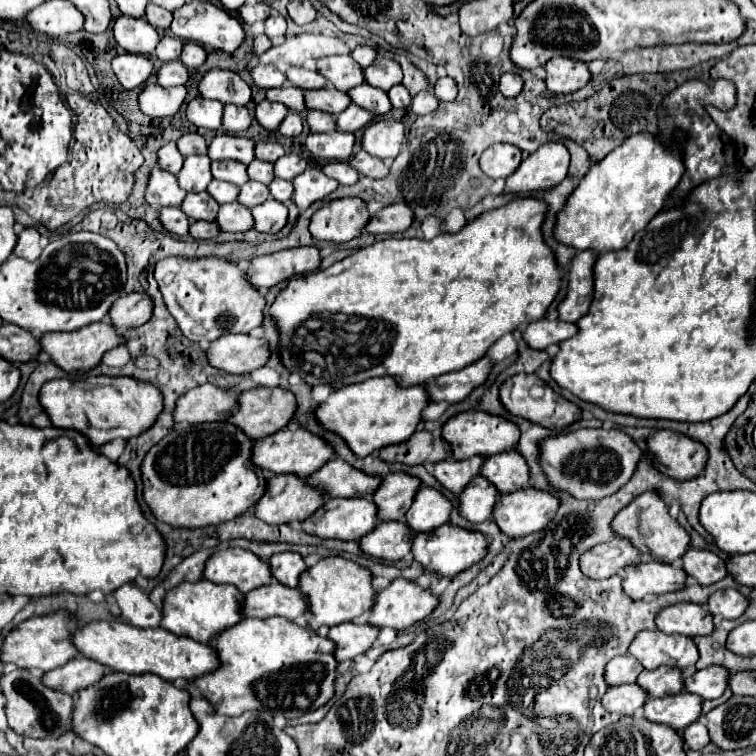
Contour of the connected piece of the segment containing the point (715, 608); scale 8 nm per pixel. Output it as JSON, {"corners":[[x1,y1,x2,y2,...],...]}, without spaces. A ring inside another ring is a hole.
{"corners":[[736,588,718,590,708,600,708,610,714,616,722,616,726,620,740,618,746,612,748,606,750,606,750,598,746,598,744,594,740,594]]}

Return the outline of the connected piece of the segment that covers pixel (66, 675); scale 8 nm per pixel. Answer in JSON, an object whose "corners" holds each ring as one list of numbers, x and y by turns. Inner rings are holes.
{"corners":[[78,656,72,662,46,672,44,684,50,686,52,690,60,690,64,694,74,696,76,692,100,682,104,674,106,674,106,668,100,666,100,662,86,656]]}

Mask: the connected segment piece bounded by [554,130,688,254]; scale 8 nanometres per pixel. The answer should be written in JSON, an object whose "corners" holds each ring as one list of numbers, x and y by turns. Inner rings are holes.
{"corners":[[676,130,670,144,660,144,656,134,640,132,624,140,624,146,618,146,600,160,590,172,580,180,578,188,570,194,566,206,558,214,554,228,556,238,562,244,574,246,576,250,592,248,598,254,610,250,622,250,636,232,644,230,652,216,656,216,674,186,684,174,684,146,688,134]]}

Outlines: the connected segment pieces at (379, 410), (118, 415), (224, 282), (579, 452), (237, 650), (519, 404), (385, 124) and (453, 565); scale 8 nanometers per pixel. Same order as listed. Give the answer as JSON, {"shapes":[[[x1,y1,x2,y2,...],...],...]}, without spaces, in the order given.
{"shapes":[[[370,378,360,384,338,388,326,402,316,410,318,422,340,434,350,450,364,458,382,446,398,444,408,440,422,420,422,412,428,406,428,392,420,386,400,386,396,378]],[[78,376,78,378,60,378,48,382,40,392,40,404,50,416,52,426,56,428,74,428,80,430,94,448,104,446,114,438,132,438,148,430,156,416,164,408,164,394,152,382,140,382,132,376]],[[170,256,156,264,154,278,164,294,170,314,176,318,188,340,218,340,228,332,248,334,252,328,258,328,264,322,264,296,248,282,244,270,238,268,238,264,232,260,220,256]],[[584,428,556,434,540,442,540,460,548,480,574,498,588,500,600,500,624,486,632,478,642,454,638,444,618,428]],[[244,618,236,626,224,630,224,634,220,634,212,646,216,648,222,666,216,672,192,682,204,692,204,698,208,698,220,714,240,716,246,710,268,710,282,712,286,718,300,718,304,712,322,708,334,696,338,676,338,660,334,656,336,644,330,638,320,636,310,628,302,628,288,618]],[[516,374,516,376,508,378,500,388,500,400,510,414,528,418,530,422,536,422,550,430,562,430,582,418,582,410,576,404,572,404,570,400,566,400,558,392,554,392,536,374]],[[378,120,364,130,362,148,368,154,378,156,382,160,396,158,400,154,400,146,404,138,406,138,406,128,402,122]],[[444,524,432,532,414,534,412,554,414,560,420,562,424,568,436,570,440,576,456,576,458,572,478,564,488,552,488,538,478,530,466,530,456,524]]]}

